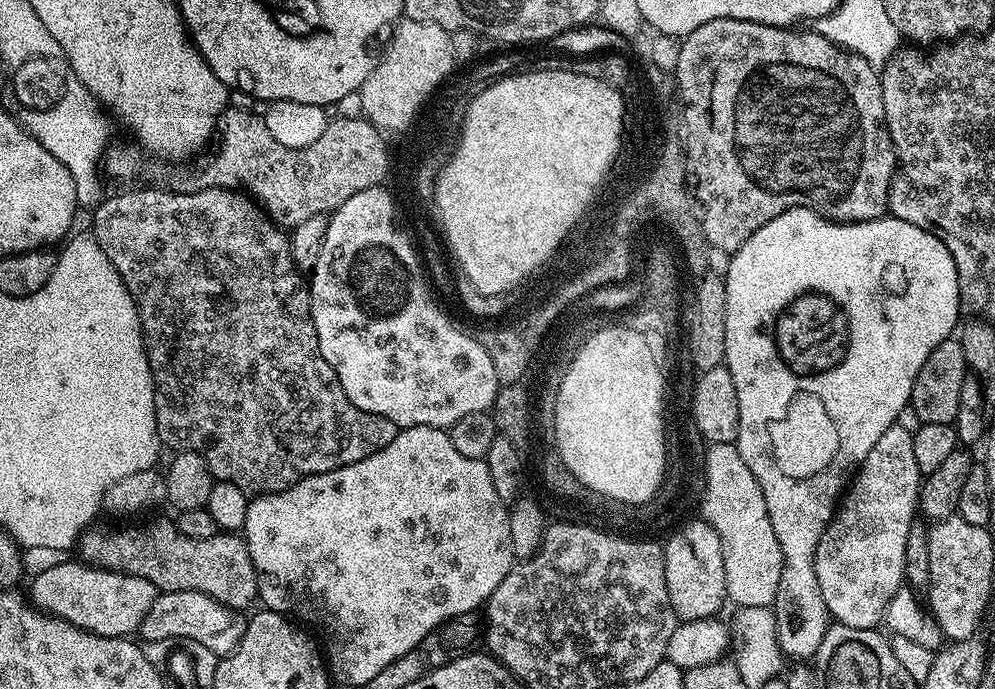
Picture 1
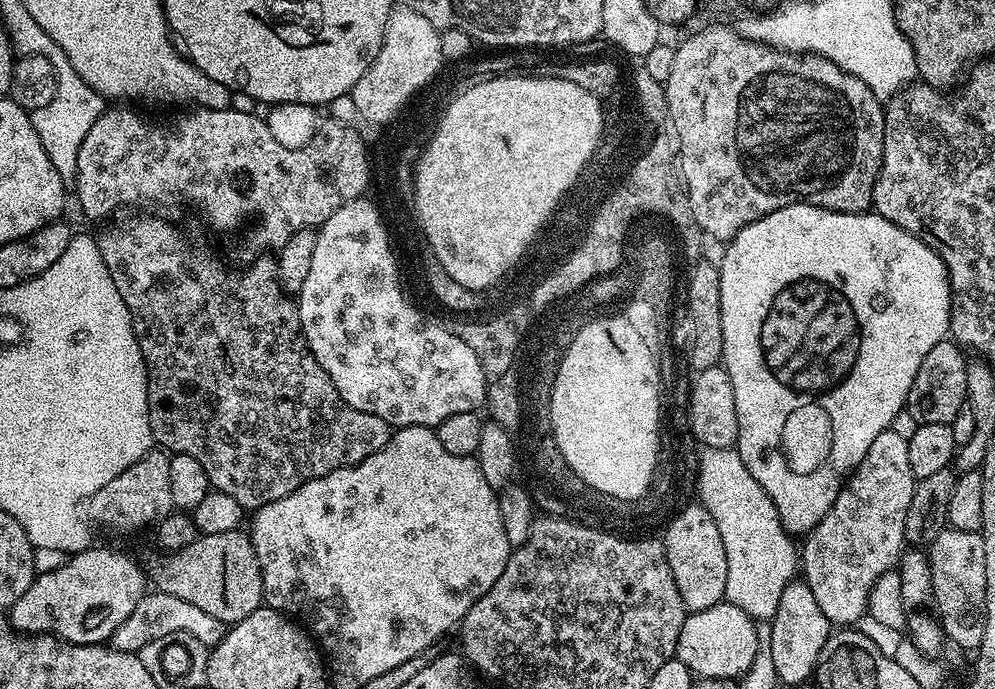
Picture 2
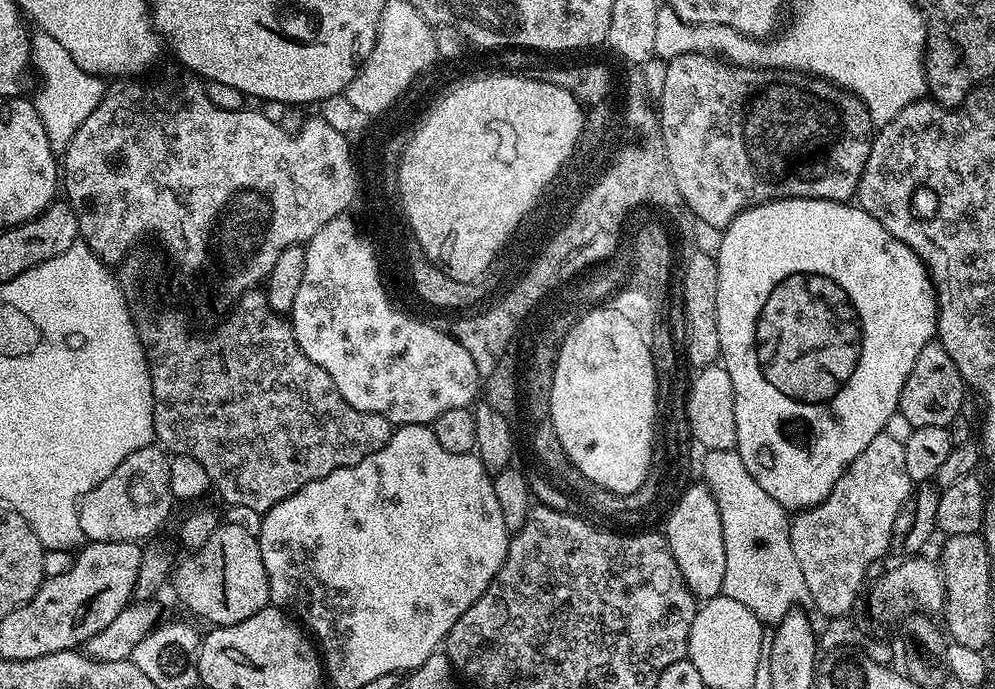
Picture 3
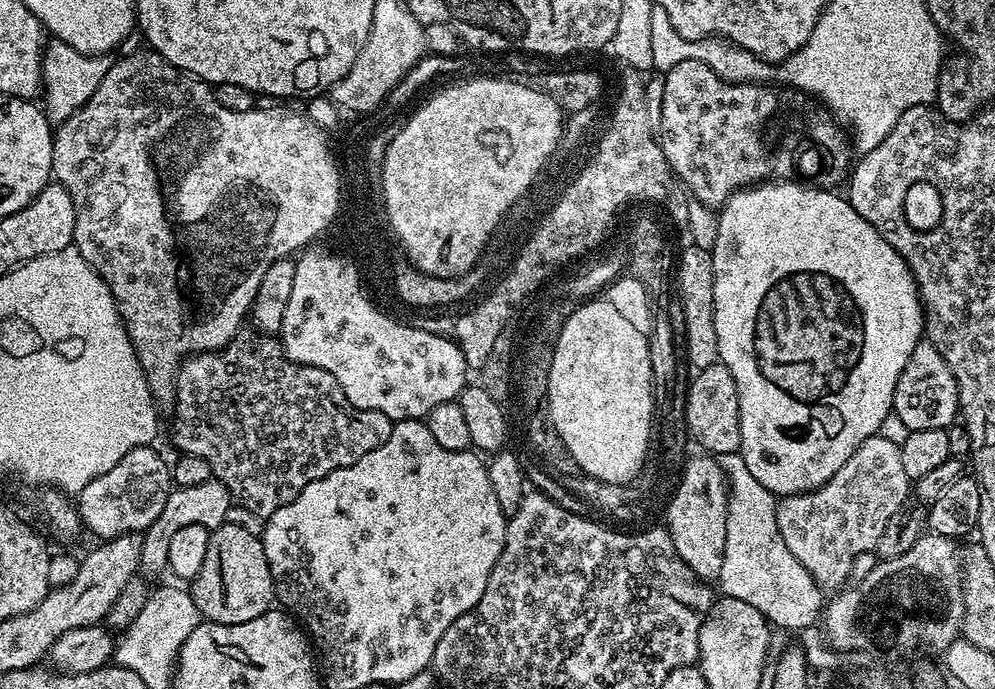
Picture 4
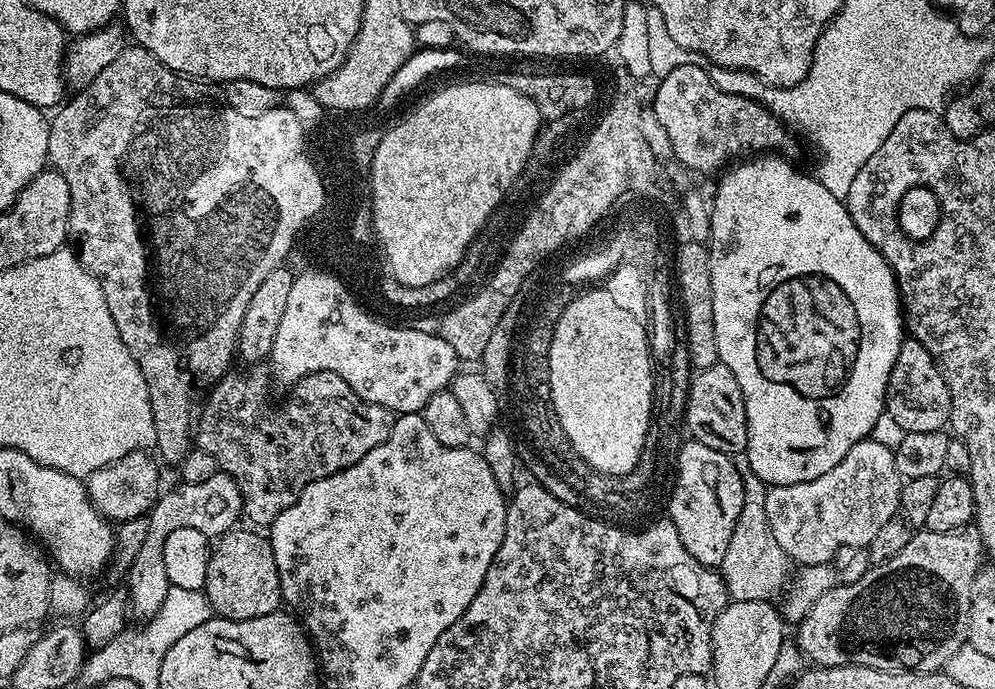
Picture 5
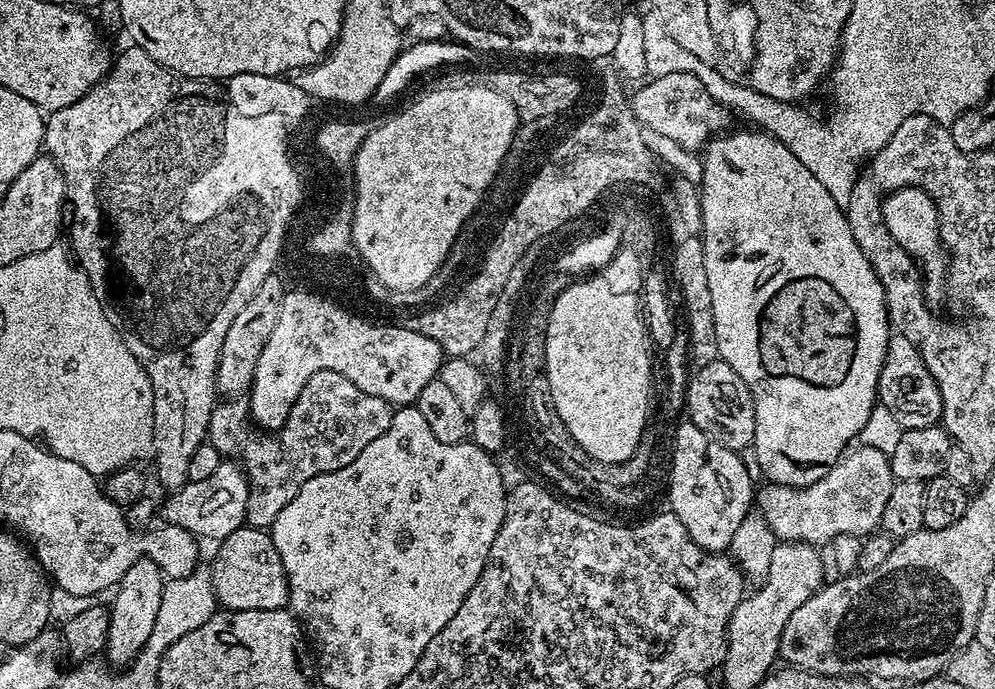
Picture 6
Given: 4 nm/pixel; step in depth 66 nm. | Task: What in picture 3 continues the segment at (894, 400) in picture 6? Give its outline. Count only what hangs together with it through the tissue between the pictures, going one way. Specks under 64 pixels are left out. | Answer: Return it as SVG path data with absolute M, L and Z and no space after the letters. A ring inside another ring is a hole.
M938 342L922 346L922 354L914 358L914 366L906 378L906 386L902 386L899 412L906 416L912 428L922 426L942 426L948 428L956 416L961 415L964 404L966 385L958 374L958 366L954 366L954 358L946 354L946 350Z

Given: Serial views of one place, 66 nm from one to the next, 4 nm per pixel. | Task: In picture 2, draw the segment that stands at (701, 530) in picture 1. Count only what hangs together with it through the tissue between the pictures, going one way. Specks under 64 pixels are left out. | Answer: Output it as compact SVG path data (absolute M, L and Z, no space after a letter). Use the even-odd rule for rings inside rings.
M700 502L690 503L685 503L669 519L662 532L662 543L666 550L666 562L670 562L670 574L674 574L674 586L678 586L678 594L682 594L685 609L697 612L710 610L710 606L725 599L727 562L726 549L714 518Z

